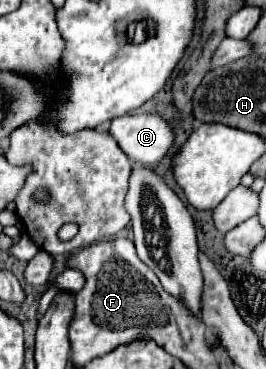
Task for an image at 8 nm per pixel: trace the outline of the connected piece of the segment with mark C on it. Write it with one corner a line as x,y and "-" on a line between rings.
126,114
114,118
108,134
136,166
156,164
174,140
170,126
156,114

